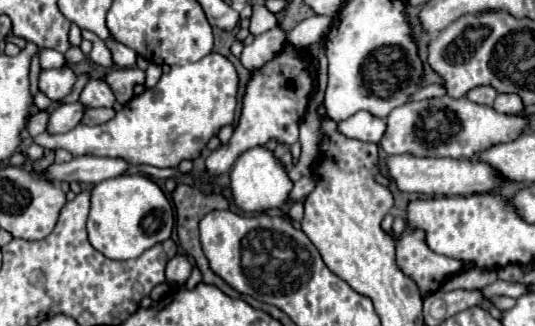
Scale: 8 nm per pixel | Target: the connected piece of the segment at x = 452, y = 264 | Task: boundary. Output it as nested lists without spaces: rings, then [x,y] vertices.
[[[410,225],[404,227],[404,231],[400,235],[396,235],[392,229],[386,231],[392,241],[394,241],[394,247],[396,247],[396,265],[402,269],[402,273],[406,277],[410,277],[416,285],[418,285],[418,291],[420,291],[420,297],[422,299],[428,299],[430,295],[434,295],[444,281],[448,281],[450,277],[454,277],[456,273],[462,273],[466,269],[464,261],[460,259],[450,259],[450,257],[444,257],[444,255],[438,255],[434,253],[428,245],[426,245],[426,239],[424,239],[424,231],[420,229],[412,229]]]

